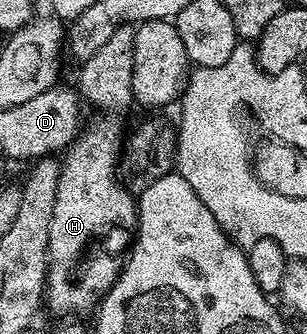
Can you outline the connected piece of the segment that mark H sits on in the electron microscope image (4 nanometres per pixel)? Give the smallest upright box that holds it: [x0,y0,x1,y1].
[44,24,138,318]

